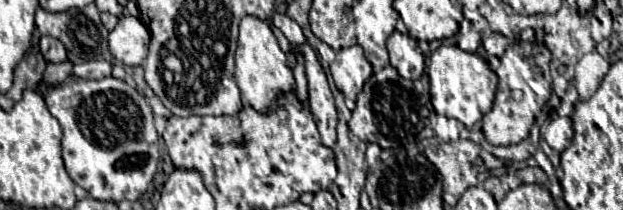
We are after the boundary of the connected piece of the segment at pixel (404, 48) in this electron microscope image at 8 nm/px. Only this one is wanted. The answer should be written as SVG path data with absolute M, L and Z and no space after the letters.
M393 31L387 39L387 51L389 51L391 65L399 71L401 77L407 77L407 79L421 77L425 69L425 57L411 35Z

